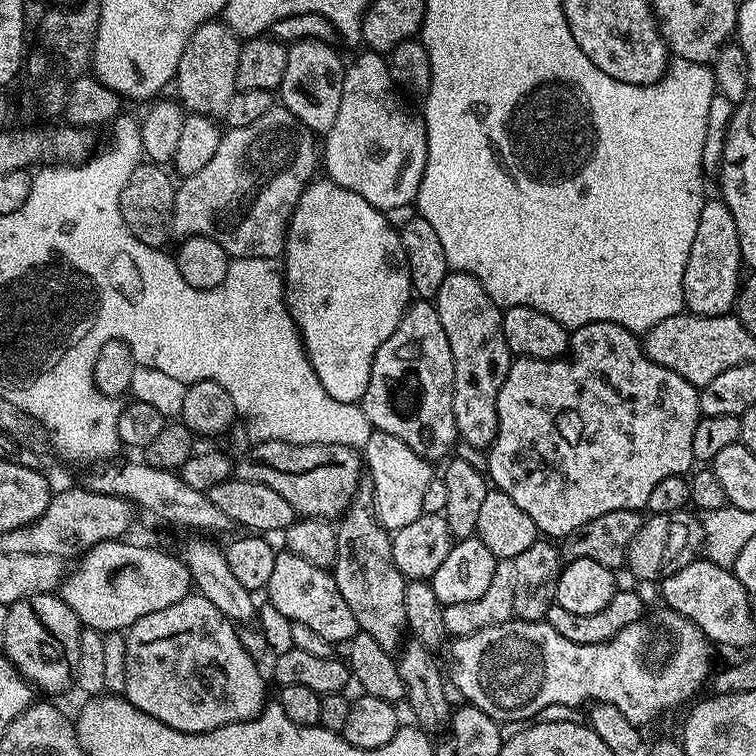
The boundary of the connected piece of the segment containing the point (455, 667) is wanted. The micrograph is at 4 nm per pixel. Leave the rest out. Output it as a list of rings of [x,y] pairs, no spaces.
[[[667,606],[661,609],[661,612],[649,611],[639,620],[630,622],[630,626],[618,630],[614,638],[597,644],[570,642],[570,638],[562,638],[562,634],[558,634],[554,626],[538,620],[513,618],[501,624],[486,626],[469,636],[455,637],[447,645],[446,676],[451,687],[456,687],[467,703],[490,714],[490,718],[498,722],[528,722],[539,717],[546,706],[561,704],[579,709],[580,704],[595,702],[614,706],[615,709],[622,710],[622,714],[626,714],[631,724],[645,726],[655,716],[662,715],[667,708],[672,708],[683,700],[691,701],[697,695],[695,692],[703,684],[705,687],[709,683],[714,672],[714,648],[708,637],[682,614]]]

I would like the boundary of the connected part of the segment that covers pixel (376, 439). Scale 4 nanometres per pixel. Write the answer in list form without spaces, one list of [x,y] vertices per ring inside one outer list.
[[[375,430],[370,434],[370,442],[366,442],[362,449],[362,460],[372,481],[372,505],[382,527],[387,528],[389,533],[397,532],[402,530],[402,526],[410,526],[410,522],[425,515],[422,497],[434,478],[433,465],[429,461],[414,454],[414,450],[410,450],[406,442],[394,438],[394,434]]]

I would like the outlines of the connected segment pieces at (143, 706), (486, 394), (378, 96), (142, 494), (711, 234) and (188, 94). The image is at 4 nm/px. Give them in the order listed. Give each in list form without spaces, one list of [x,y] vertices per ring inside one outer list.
[[[189,594],[182,598],[182,602],[174,602],[174,606],[166,606],[166,610],[154,610],[154,614],[146,614],[146,618],[138,618],[132,627],[127,629],[126,643],[124,649],[124,689],[123,695],[138,710],[150,714],[150,718],[158,718],[158,722],[166,722],[174,730],[183,732],[209,732],[215,728],[221,728],[227,724],[237,724],[243,720],[254,720],[264,711],[266,697],[264,697],[264,676],[260,673],[260,668],[256,665],[256,660],[244,649],[244,644],[240,641],[240,636],[236,633],[237,625],[214,606],[202,595]]]
[[[455,270],[449,271],[448,276],[442,278],[442,290],[438,290],[434,303],[438,310],[438,318],[442,321],[442,330],[446,330],[446,338],[450,338],[450,354],[454,358],[454,422],[459,439],[465,440],[472,448],[487,450],[494,442],[498,430],[498,390],[502,390],[502,382],[506,382],[506,374],[514,359],[512,351],[506,346],[506,338],[502,334],[502,310],[492,301],[490,294],[486,294],[486,290],[478,278],[468,272],[457,272]]]
[[[364,50],[353,64],[351,61],[347,65],[338,118],[334,118],[334,126],[330,126],[322,140],[322,168],[328,171],[325,172],[327,179],[366,198],[366,202],[381,210],[404,208],[407,204],[409,207],[415,201],[428,157],[428,131],[424,129],[424,121],[417,113],[415,116],[404,109],[399,95],[401,93],[388,73],[387,59],[381,53]]]
[[[104,462],[93,467],[92,472],[85,480],[82,480],[83,487],[101,492],[102,494],[114,494],[124,500],[131,500],[133,505],[145,508],[152,516],[165,520],[168,524],[182,524],[188,528],[202,528],[203,533],[224,532],[227,528],[233,527],[232,520],[210,502],[206,492],[193,490],[186,486],[182,478],[176,472],[155,468],[143,462],[137,464],[116,464],[117,462]]]
[[[707,199],[699,215],[697,233],[690,248],[683,275],[683,300],[691,315],[718,317],[729,315],[739,296],[740,268],[743,265],[737,222],[723,199]]]
[[[220,18],[208,20],[198,26],[198,30],[194,30],[186,50],[182,50],[174,81],[175,95],[189,113],[213,118],[224,117],[226,106],[230,106],[230,98],[234,98],[238,91],[236,79],[241,43],[241,37],[235,36]]]

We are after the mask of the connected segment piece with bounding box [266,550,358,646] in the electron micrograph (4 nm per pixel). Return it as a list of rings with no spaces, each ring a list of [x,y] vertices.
[[[284,550],[277,555],[266,595],[267,603],[272,604],[278,614],[282,614],[293,624],[310,626],[310,630],[322,634],[322,638],[326,638],[334,646],[343,645],[358,631],[354,613],[346,604],[346,598],[338,594],[336,579],[332,577],[331,571],[310,566],[310,562],[298,558],[293,552]]]

